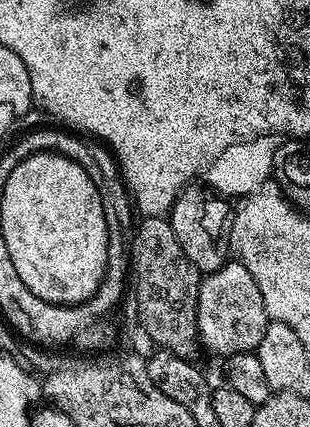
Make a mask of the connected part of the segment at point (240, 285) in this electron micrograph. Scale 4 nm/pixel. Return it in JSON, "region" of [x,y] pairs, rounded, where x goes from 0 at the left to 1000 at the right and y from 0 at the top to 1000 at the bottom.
{"region":[[[735,609],[713,628],[684,642],[652,644],[635,693],[635,768],[642,796],[658,822],[681,829],[710,829],[710,841],[732,841],[742,829],[803,829],[832,822],[842,787],[865,759],[855,703],[842,703],[842,684],[816,646],[803,646],[803,628],[790,628],[768,609]]]}

